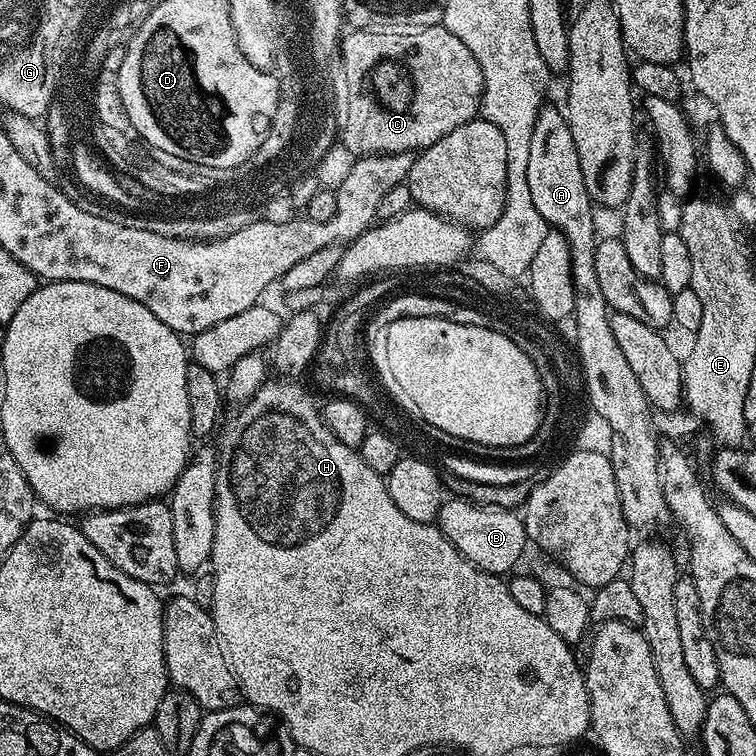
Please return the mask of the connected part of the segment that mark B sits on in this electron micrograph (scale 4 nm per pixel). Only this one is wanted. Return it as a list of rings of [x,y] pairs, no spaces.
[[[459,498],[445,499],[440,505],[438,527],[441,534],[449,540],[476,568],[493,574],[511,573],[520,555],[524,552],[524,544],[529,543],[528,532],[524,529],[524,521],[515,511],[506,508],[484,508],[480,504],[472,504],[469,500]]]

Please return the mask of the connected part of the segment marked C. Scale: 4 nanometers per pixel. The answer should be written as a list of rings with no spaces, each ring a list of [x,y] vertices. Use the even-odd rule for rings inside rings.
[[[434,25],[396,33],[352,30],[340,41],[339,62],[331,73],[333,110],[339,143],[344,143],[353,157],[375,156],[382,152],[415,153],[434,146],[434,142],[446,138],[450,130],[458,130],[458,126],[477,119],[484,93],[478,58],[474,58],[446,27]]]

